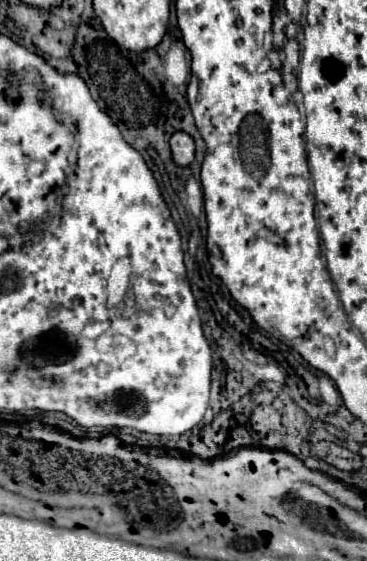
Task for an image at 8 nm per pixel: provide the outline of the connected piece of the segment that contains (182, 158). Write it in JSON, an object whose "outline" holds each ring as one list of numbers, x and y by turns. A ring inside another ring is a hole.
{"outline":[[174,132,170,138,172,160,178,166,190,166,194,160,194,140,186,132]]}

